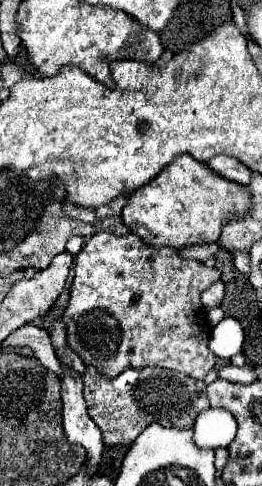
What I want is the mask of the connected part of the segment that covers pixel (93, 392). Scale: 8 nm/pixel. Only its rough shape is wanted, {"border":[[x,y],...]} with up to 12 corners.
{"border":[[87,365],[89,415],[105,445],[149,423],[191,429],[203,381],[161,367],[115,379]]}

